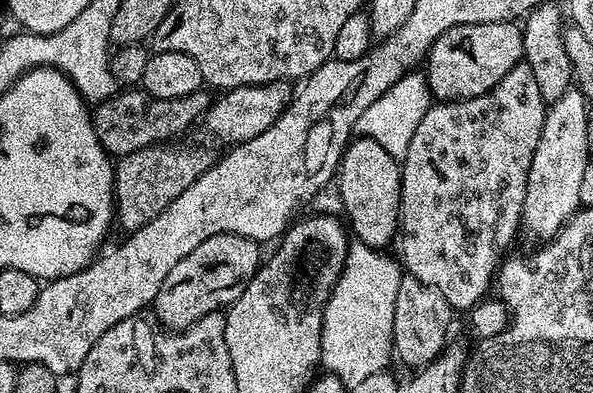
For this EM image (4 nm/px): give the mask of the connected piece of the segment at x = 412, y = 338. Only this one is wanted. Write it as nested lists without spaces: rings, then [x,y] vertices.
[[[409,276],[403,277],[400,284],[400,292],[396,292],[396,308],[394,309],[394,349],[393,353],[406,366],[414,366],[413,368],[421,368],[427,366],[429,362],[435,362],[438,355],[446,349],[448,339],[446,333],[450,330],[450,321],[456,318],[455,311],[450,309],[448,300],[444,300],[444,296],[440,296],[440,292],[436,292],[436,288],[428,288],[428,284],[424,284],[420,280]]]

